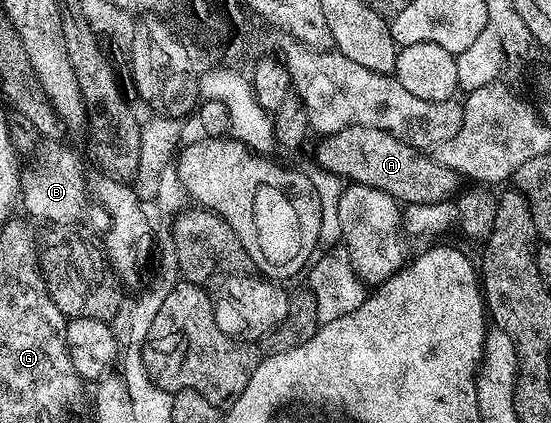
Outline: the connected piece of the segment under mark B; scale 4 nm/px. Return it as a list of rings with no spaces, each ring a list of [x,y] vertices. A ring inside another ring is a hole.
[[[54,143],[51,149],[43,148],[42,161],[38,161],[30,169],[30,174],[23,176],[20,181],[20,205],[40,220],[51,226],[73,226],[74,221],[82,217],[82,208],[86,205],[88,197],[88,181],[82,175],[82,163],[77,155],[70,149]]]

